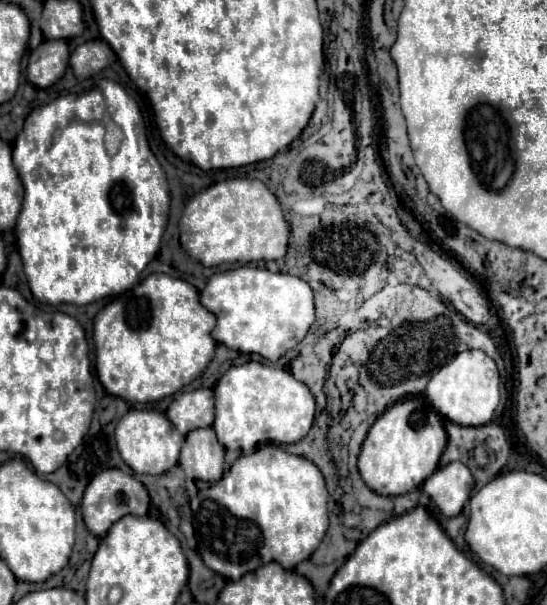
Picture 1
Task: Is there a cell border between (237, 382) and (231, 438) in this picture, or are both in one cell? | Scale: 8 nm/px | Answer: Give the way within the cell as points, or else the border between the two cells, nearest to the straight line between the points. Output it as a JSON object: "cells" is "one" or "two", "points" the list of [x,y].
{"cells":"one","points":[[237,431]]}

